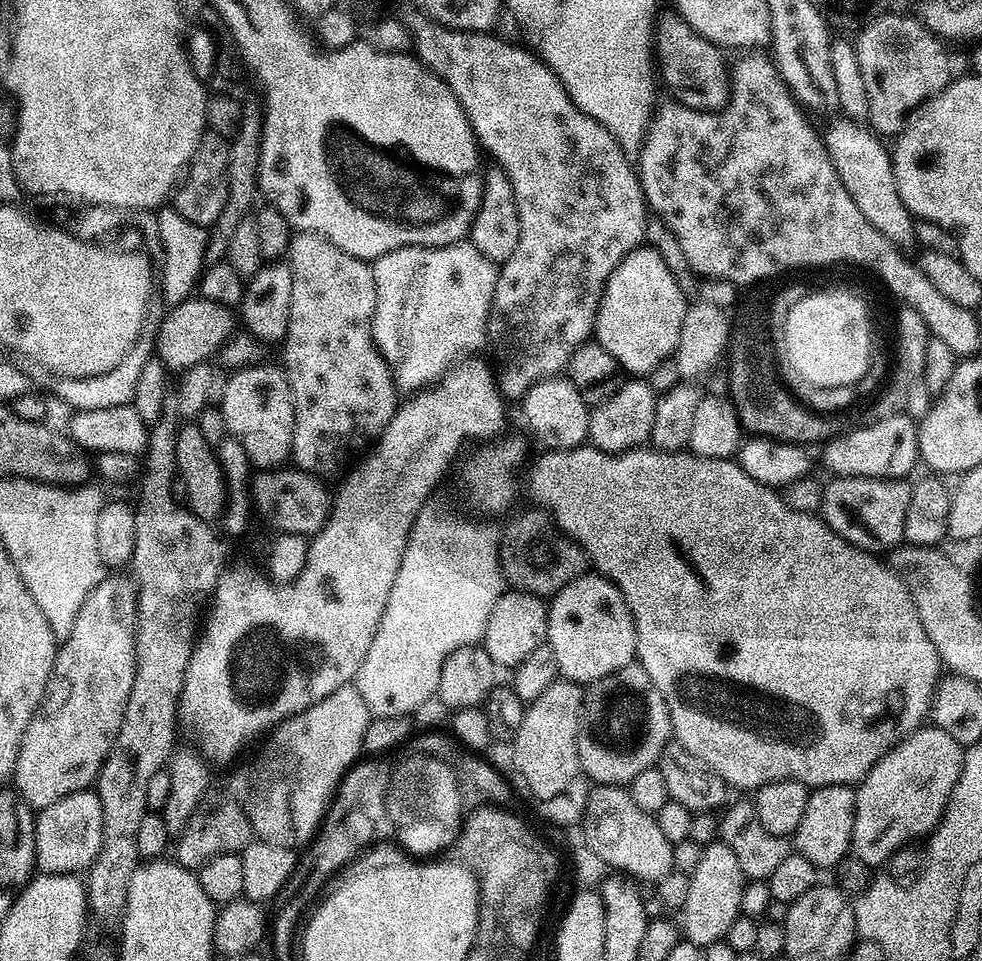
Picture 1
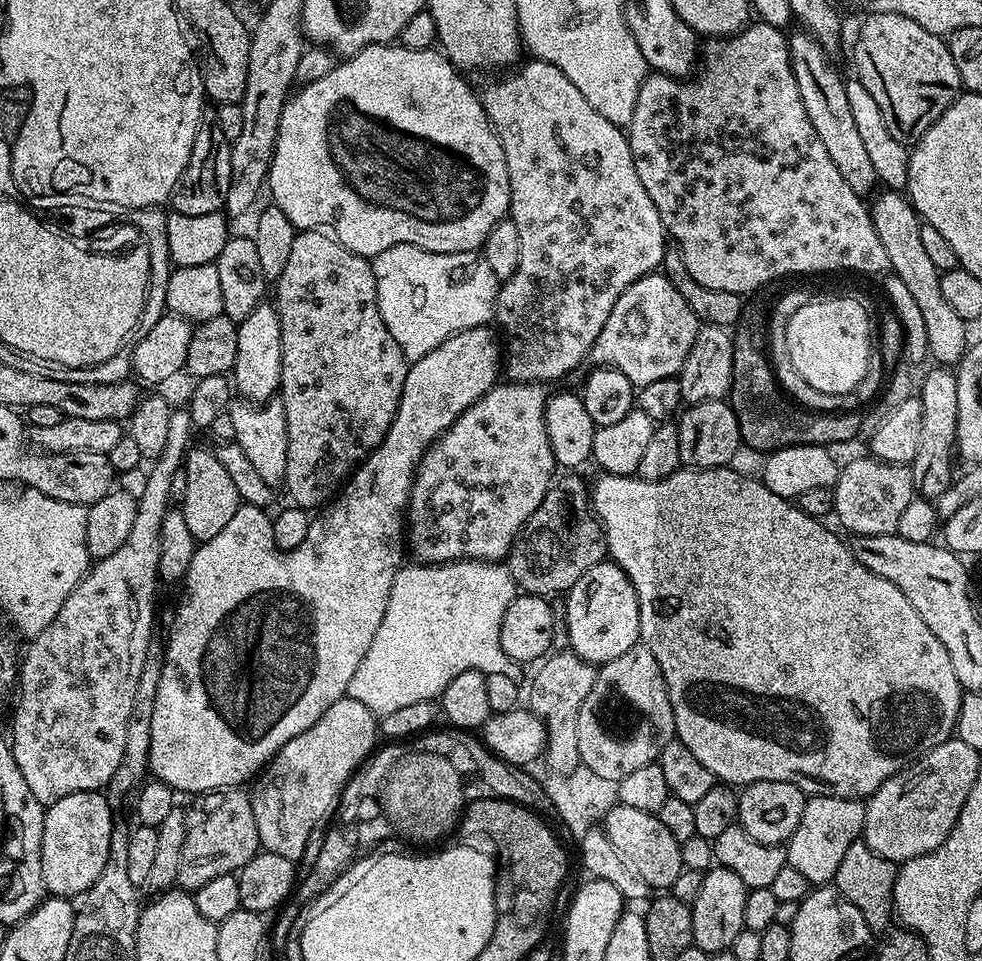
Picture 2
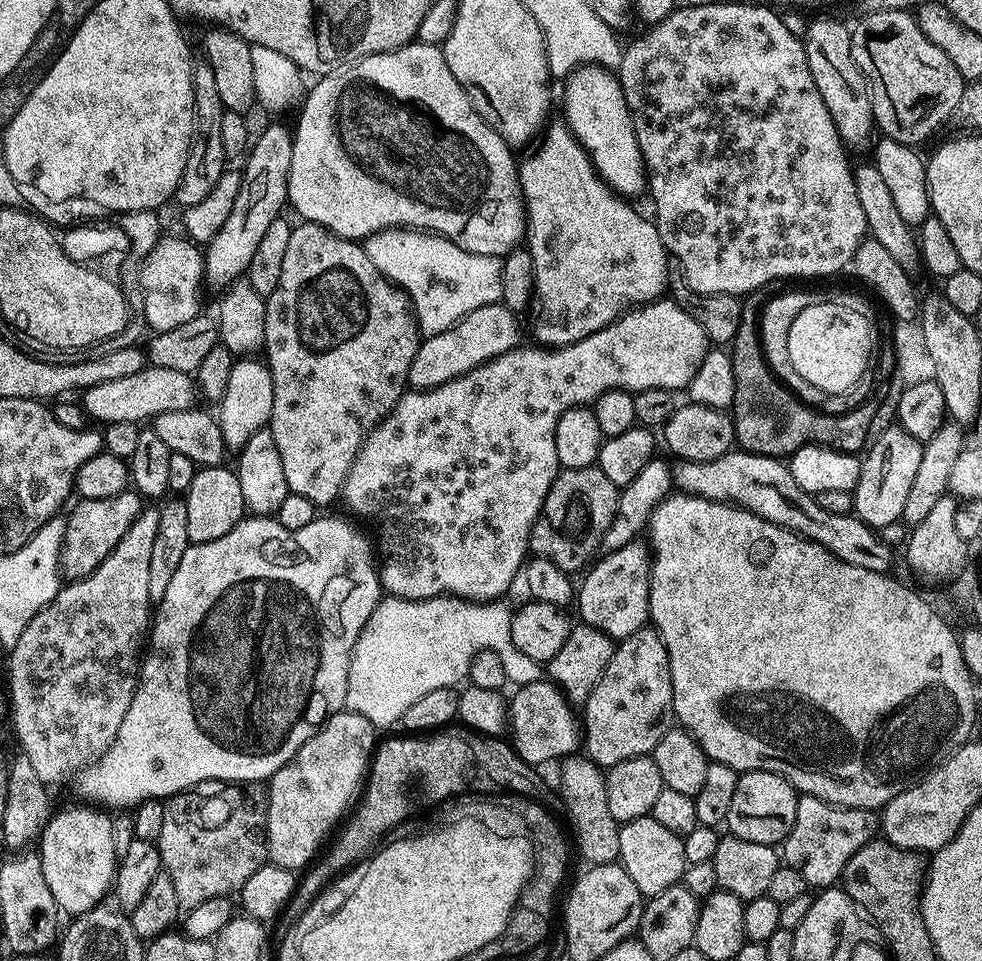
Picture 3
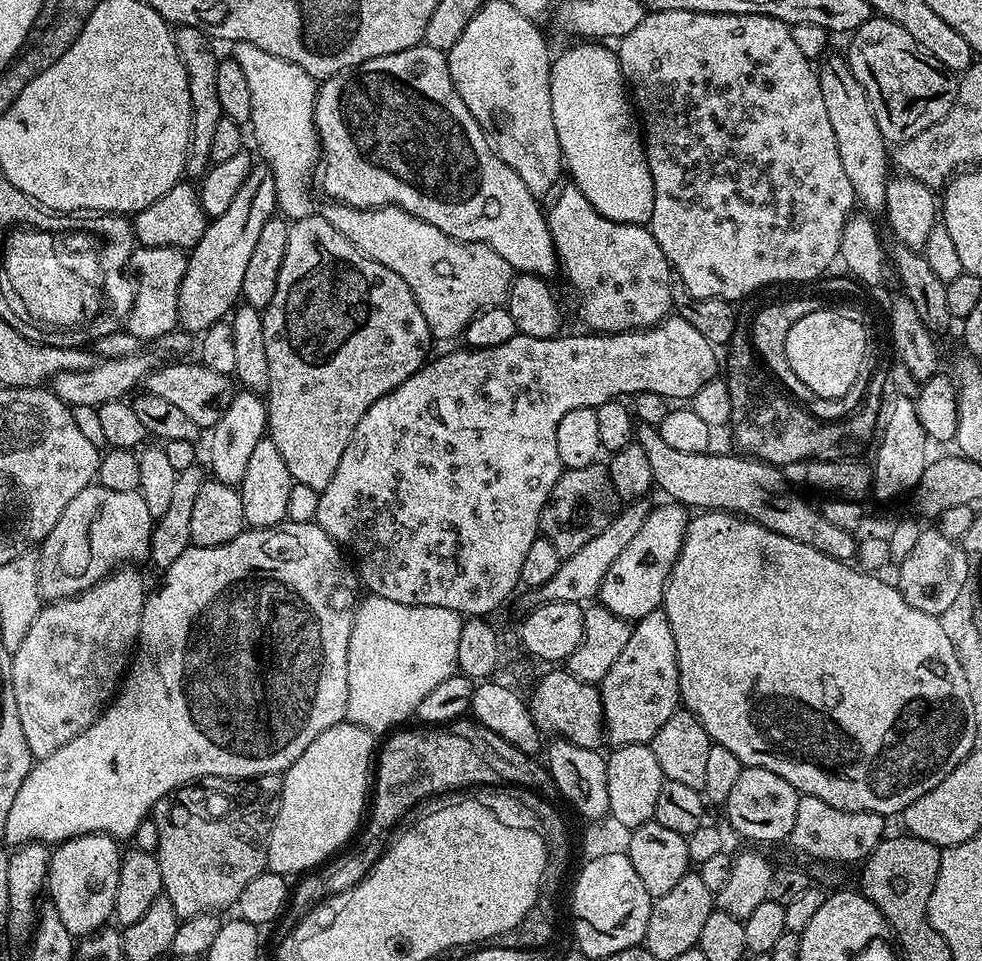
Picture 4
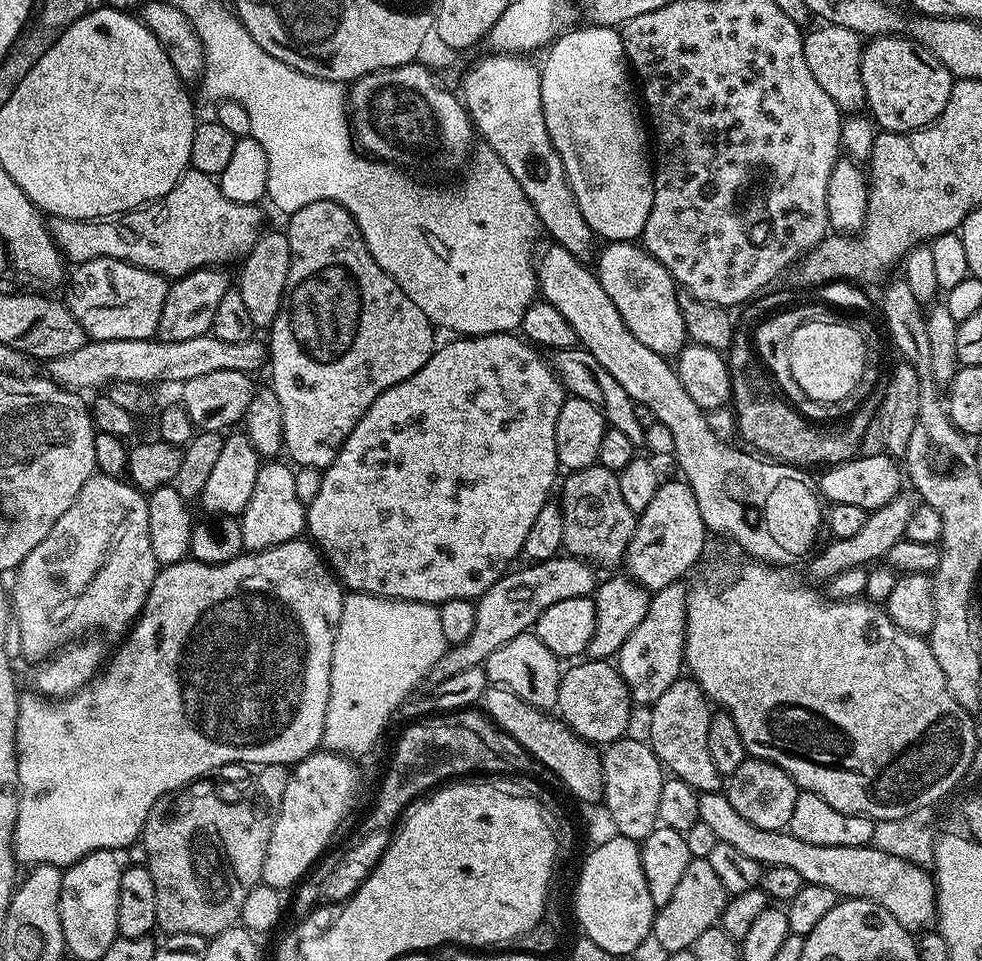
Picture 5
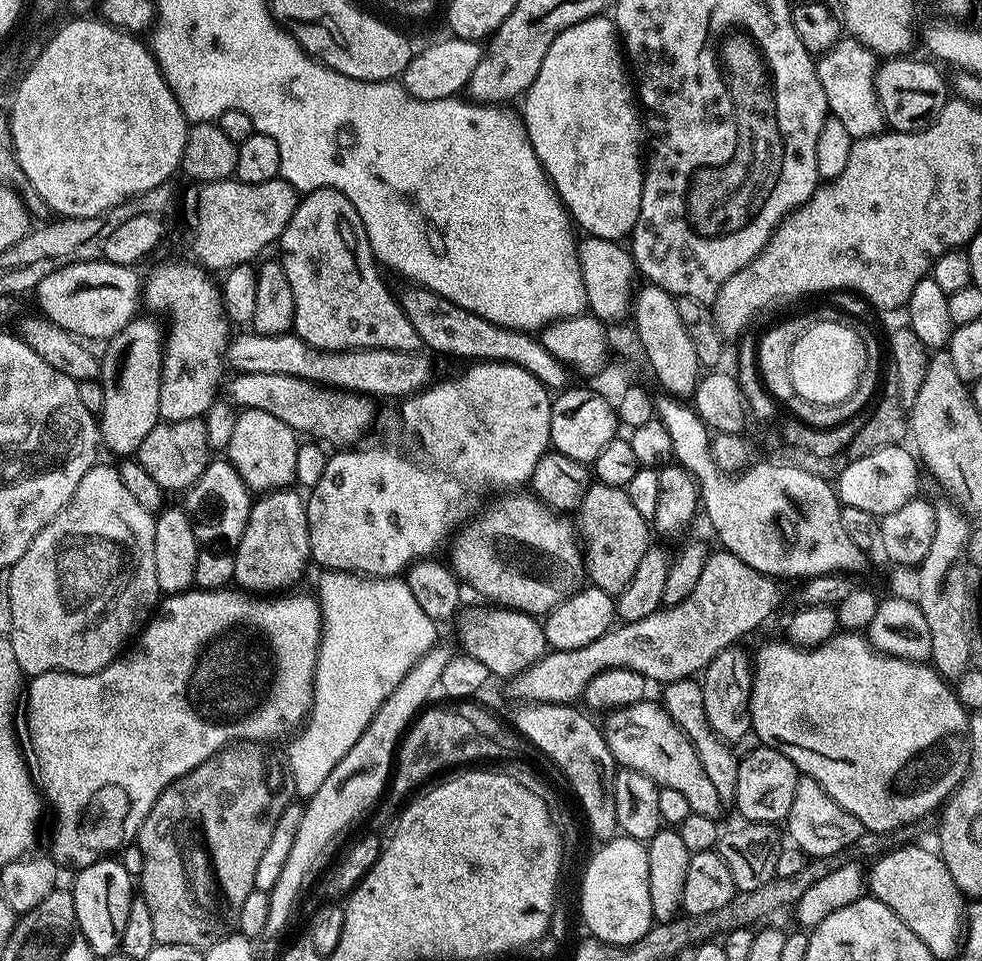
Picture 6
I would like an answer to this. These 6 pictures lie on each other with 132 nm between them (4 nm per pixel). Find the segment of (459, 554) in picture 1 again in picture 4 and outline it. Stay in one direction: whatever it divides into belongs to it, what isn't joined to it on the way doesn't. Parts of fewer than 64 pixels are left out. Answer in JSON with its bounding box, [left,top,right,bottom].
[347,595,464,734]

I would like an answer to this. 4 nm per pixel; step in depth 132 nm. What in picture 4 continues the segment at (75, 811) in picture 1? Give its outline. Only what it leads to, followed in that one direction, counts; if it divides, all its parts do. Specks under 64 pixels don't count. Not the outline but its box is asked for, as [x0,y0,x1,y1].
[46,834,122,938]

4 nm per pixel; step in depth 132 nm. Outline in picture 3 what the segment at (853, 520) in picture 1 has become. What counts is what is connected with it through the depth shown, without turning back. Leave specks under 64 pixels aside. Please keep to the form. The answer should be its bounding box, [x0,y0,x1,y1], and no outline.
[852,426,924,530]

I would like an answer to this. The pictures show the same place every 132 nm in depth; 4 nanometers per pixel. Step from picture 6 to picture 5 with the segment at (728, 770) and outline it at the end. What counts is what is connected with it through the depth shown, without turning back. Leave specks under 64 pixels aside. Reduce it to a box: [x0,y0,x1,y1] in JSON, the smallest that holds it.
[646,678,725,794]

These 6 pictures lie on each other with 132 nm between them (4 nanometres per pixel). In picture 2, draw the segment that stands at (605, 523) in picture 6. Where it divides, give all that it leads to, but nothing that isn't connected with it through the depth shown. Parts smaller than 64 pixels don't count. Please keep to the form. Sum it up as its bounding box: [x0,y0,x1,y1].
[506,474,605,597]

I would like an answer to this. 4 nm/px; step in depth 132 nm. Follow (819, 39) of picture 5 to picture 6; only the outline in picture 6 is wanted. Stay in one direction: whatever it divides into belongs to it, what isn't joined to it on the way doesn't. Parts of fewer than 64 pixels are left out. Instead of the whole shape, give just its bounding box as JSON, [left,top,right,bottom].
[816,38,885,140]

